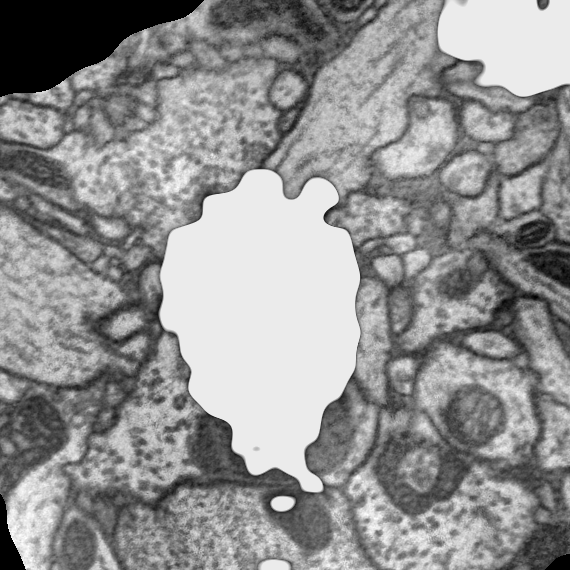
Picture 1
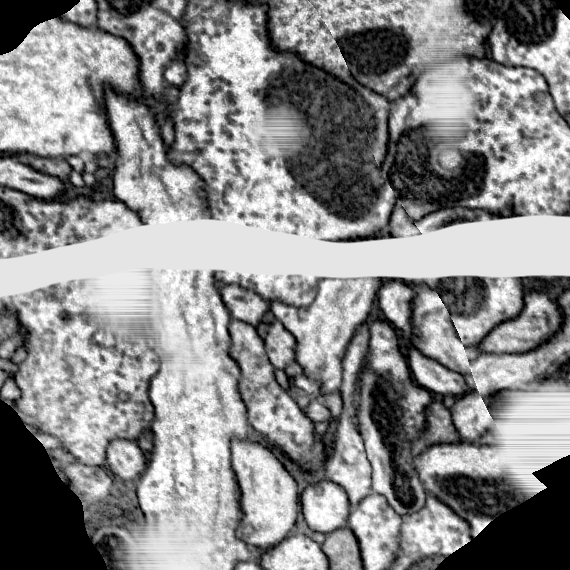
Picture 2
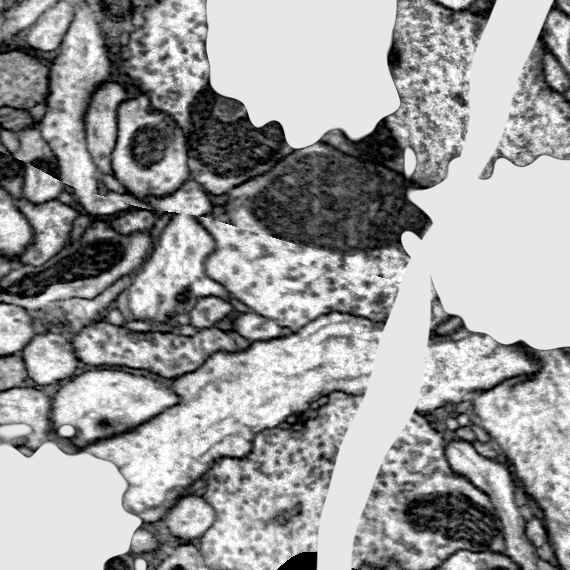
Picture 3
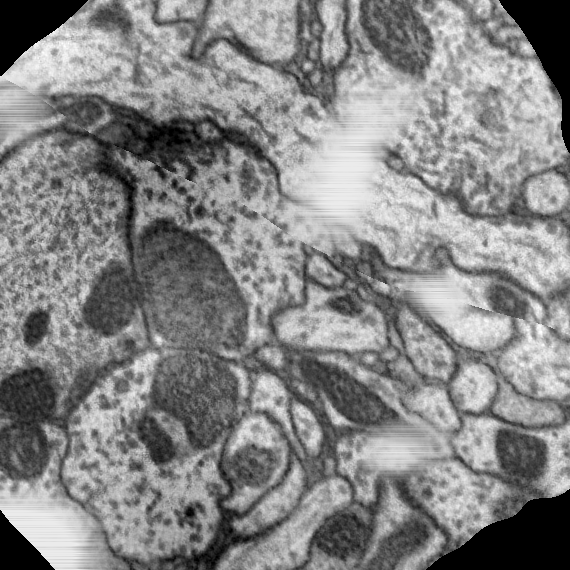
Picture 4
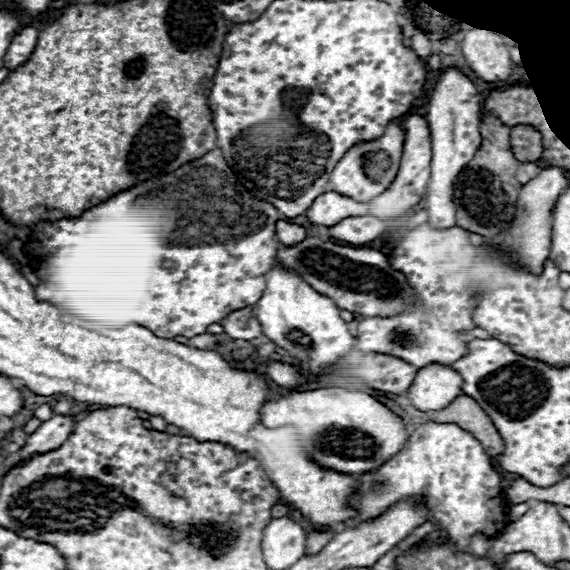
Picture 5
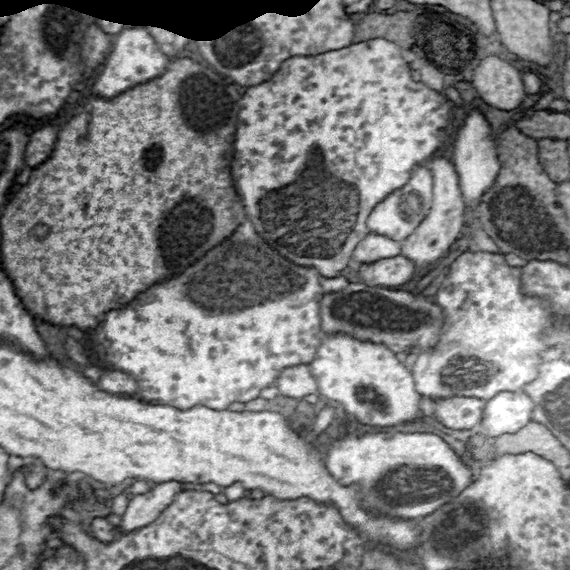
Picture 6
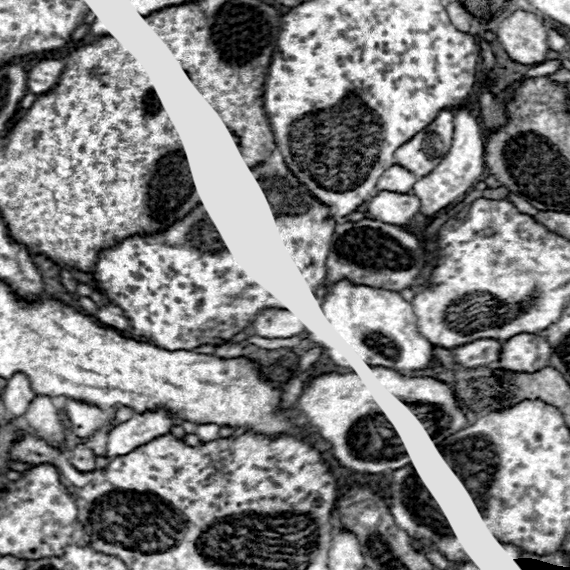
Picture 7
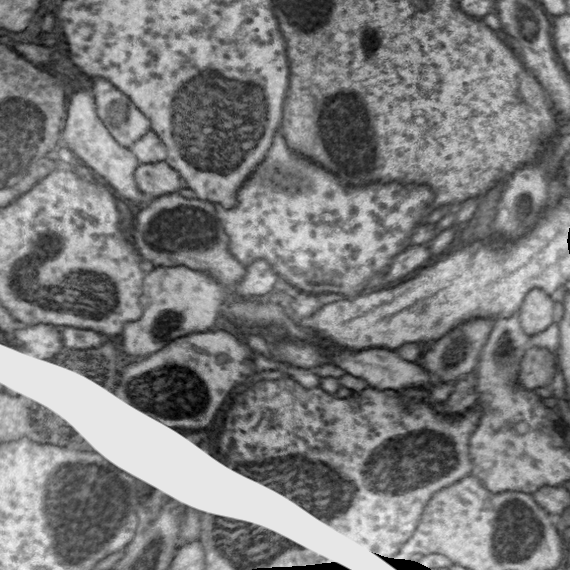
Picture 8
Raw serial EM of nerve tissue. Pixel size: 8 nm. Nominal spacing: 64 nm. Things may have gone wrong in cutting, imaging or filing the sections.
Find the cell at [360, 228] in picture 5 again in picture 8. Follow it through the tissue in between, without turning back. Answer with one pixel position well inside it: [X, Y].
[158, 179]

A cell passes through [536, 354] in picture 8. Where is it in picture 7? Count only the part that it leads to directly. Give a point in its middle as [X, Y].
[233, 532]

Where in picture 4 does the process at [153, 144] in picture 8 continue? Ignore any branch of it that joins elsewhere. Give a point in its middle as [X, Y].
[270, 392]

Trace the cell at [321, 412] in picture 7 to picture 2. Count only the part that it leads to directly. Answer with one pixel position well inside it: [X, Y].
[269, 495]

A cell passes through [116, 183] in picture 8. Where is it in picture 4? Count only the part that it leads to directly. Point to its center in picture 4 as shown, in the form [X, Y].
[276, 506]

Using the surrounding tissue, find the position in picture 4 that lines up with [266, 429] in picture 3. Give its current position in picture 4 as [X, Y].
[424, 183]

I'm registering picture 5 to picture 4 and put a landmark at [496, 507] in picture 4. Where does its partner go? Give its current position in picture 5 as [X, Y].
[542, 341]

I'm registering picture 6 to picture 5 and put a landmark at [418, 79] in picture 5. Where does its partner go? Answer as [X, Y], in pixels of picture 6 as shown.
[436, 113]

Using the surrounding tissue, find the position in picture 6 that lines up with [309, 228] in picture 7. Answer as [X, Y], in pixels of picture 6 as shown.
[290, 302]

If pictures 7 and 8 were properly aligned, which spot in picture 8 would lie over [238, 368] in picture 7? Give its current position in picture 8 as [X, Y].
[290, 322]

